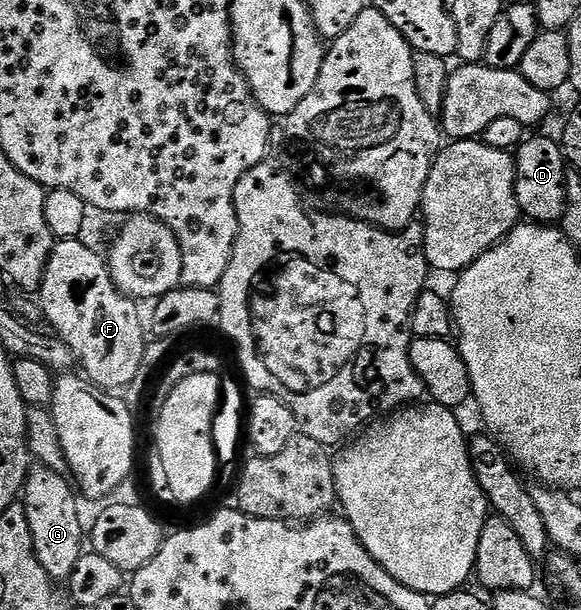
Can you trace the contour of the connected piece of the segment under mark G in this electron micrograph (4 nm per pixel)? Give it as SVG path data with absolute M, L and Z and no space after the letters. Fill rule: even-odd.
M40 464L32 465L23 484L21 502L33 534L34 552L45 572L56 582L68 581L85 546L85 524L79 516L78 495L58 470Z

